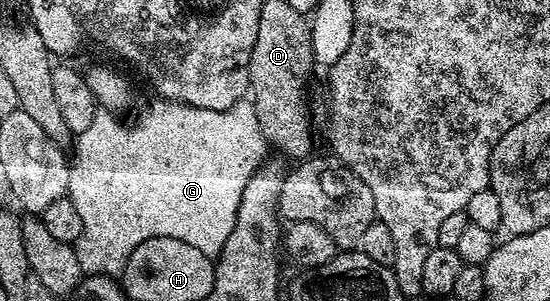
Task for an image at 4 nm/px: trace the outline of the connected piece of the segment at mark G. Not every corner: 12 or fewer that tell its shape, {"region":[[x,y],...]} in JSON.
{"region":[[253,102],[95,113],[68,197],[83,275],[217,259],[267,161]]}

